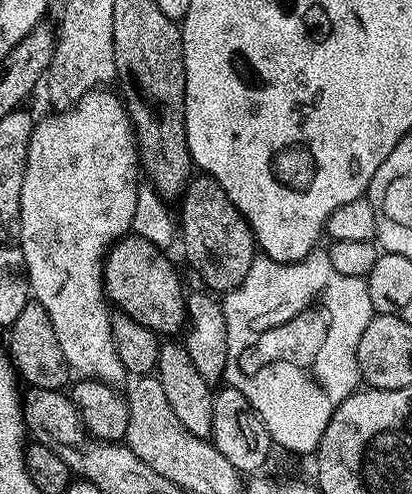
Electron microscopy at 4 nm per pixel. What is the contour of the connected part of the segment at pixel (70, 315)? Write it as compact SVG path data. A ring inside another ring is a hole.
M92 90L70 109L49 113L49 118L41 122L39 119L33 125L26 176L22 176L18 245L24 257L31 297L46 308L69 371L77 370L80 378L120 384L125 381L126 371L122 360L118 360L112 335L110 303L104 293L104 256L113 242L132 229L134 204L138 204L138 192L142 188L136 181L142 178L142 167L128 108L119 93L110 91Z

